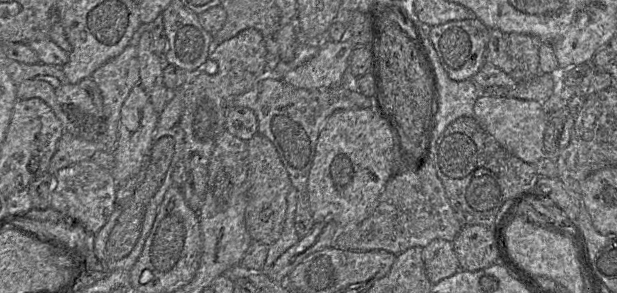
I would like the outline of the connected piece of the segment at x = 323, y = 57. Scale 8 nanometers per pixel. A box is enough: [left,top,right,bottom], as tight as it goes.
[282,36,355,89]

